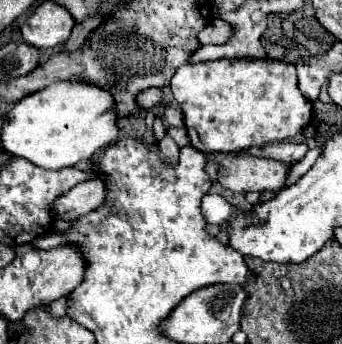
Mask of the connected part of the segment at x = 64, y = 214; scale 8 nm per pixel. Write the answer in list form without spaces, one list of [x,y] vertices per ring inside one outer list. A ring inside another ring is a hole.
[[[92,178],[92,180],[86,180],[86,182],[78,184],[68,194],[60,196],[60,200],[56,200],[52,210],[62,220],[64,218],[76,220],[76,218],[86,216],[88,212],[100,208],[104,204],[104,200],[106,200],[104,182],[100,178]]]

